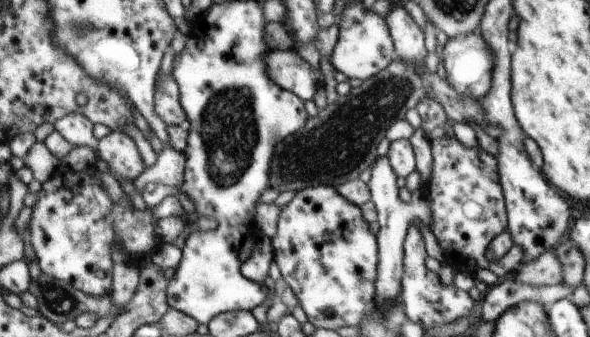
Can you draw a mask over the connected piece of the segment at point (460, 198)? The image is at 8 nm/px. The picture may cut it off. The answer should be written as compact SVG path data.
M444 135L431 139L434 159L432 177L425 187L426 198L432 209L432 233L444 251L447 265L466 275L474 276L478 269L490 269L500 279L513 276L524 262L521 247L510 248L510 253L500 261L490 261L490 245L494 237L509 227L508 207L505 205L505 191L498 173L498 159L488 155L480 146L474 149L458 143L455 136Z

